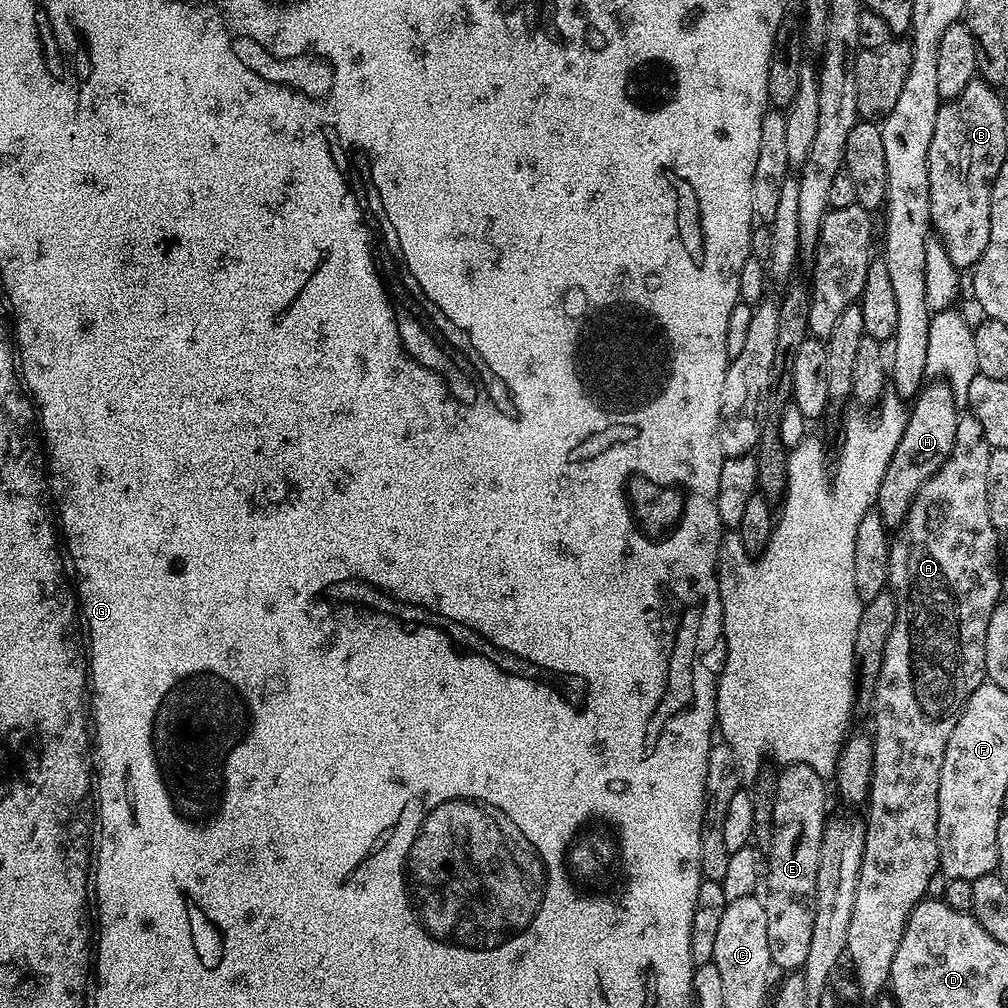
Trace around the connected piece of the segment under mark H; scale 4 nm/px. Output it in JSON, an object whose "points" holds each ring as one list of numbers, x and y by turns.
{"points":[[943,378,929,379,916,393,910,404,908,421,904,423,902,438,878,486,874,508,884,520,885,528,895,530,903,524,908,508,924,483,944,465,946,458,950,458,961,415,962,408,956,403,954,390]]}

